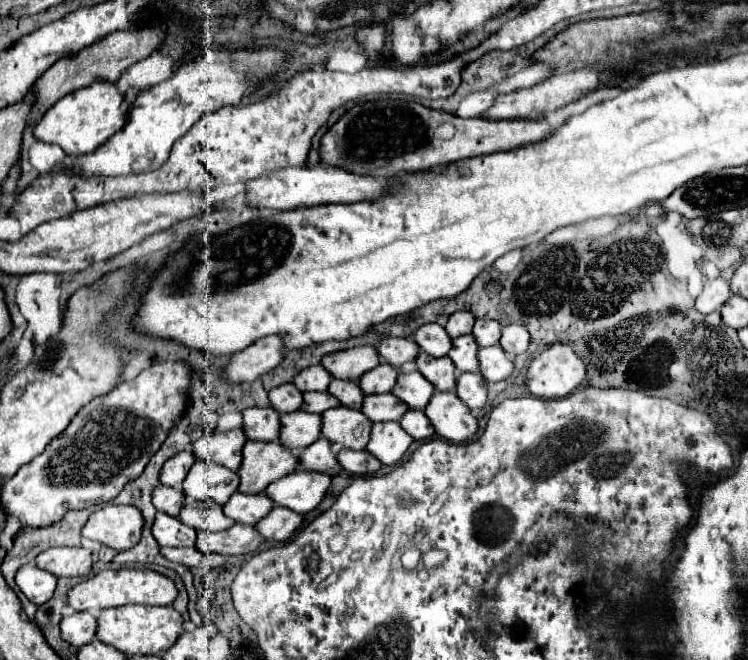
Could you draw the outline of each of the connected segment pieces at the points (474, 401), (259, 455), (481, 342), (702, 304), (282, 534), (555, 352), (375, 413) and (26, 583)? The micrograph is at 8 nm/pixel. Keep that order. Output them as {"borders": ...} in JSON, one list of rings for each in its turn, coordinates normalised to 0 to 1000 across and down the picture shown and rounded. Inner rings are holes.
{"borders":[[[[623,564],[610,573],[610,597],[628,621],[642,621],[652,603],[652,582],[644,567]]],[[[332,667],[324,682],[324,706],[318,709],[321,736],[318,745],[345,748],[356,736],[396,712],[398,694],[372,670],[337,670]]],[[[636,485],[631,509],[639,524],[660,524],[668,515],[668,491],[663,485]]],[[[952,421],[941,430],[941,439],[939,445],[930,452],[928,458],[928,467],[936,473],[936,476],[949,476],[949,473],[957,473],[963,470],[963,464],[976,452],[976,430],[973,424],[968,421]]],[[[366,767],[358,782],[353,782],[348,791],[340,794],[340,800],[353,818],[382,821],[401,800],[401,794],[404,794],[401,779],[377,767]]],[[[738,521],[709,548],[703,588],[719,603],[754,603],[781,576],[781,567],[781,548],[759,521]]],[[[497,597],[487,603],[484,612],[484,627],[495,639],[521,639],[521,636],[535,636],[537,627],[545,621],[540,609],[535,609],[527,597]]],[[[35,855],[21,867],[21,885],[40,912],[53,918],[70,906],[75,891],[75,873],[53,864],[45,855]]]]}

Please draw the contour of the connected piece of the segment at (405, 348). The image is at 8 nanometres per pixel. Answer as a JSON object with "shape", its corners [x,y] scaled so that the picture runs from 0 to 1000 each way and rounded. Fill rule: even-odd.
{"shape":[[[527,509],[511,512],[511,515],[505,518],[505,524],[503,524],[505,539],[508,539],[516,552],[521,552],[521,555],[527,555],[527,558],[535,558],[535,555],[543,552],[543,548],[556,545],[559,530],[561,530],[561,527],[551,518],[551,512],[527,512]]]}

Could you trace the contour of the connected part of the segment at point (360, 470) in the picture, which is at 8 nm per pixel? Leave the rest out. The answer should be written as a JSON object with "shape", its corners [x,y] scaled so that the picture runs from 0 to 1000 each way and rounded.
{"shape":[[[455,682],[452,685],[452,700],[465,718],[500,718],[508,712],[508,700],[495,691],[489,682]]]}

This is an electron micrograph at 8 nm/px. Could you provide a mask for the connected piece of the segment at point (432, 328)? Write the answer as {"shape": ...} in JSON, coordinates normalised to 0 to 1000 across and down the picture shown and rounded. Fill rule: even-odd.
{"shape":[[[583,488],[561,494],[561,497],[556,500],[556,506],[553,506],[553,518],[556,518],[570,536],[575,536],[575,539],[580,539],[580,542],[596,539],[599,530],[602,530],[602,524],[604,524],[604,515],[599,512],[596,500],[594,500],[588,491],[583,491]]]}

